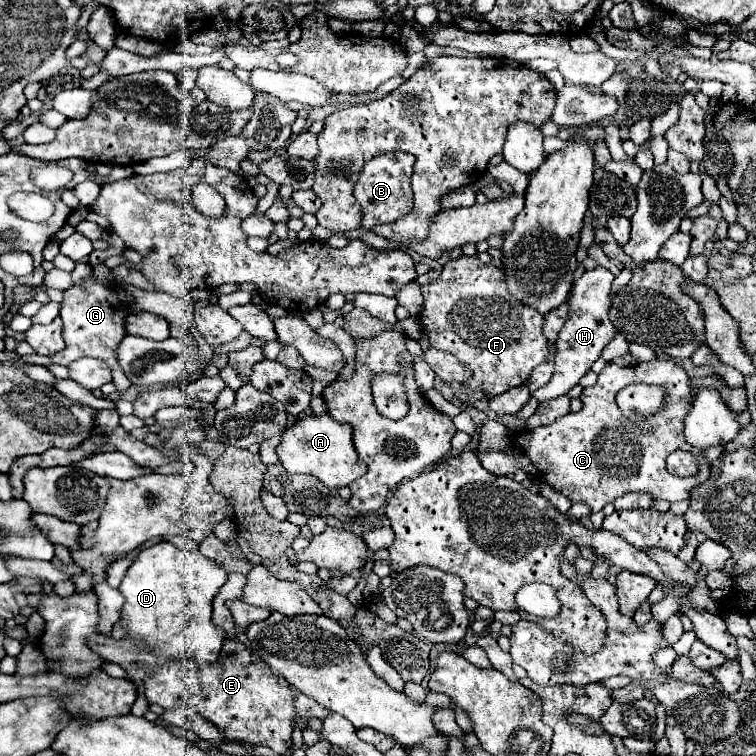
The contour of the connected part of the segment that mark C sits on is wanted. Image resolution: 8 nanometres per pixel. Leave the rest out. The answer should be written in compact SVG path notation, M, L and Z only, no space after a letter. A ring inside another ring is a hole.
M654 359L630 367L606 363L602 373L598 375L598 383L582 391L582 403L584 405L578 413L568 413L550 425L542 425L534 431L528 429L520 433L520 437L516 437L514 441L514 449L510 449L508 453L488 453L480 449L474 449L474 453L478 455L482 467L490 473L514 475L516 469L512 471L512 457L518 459L520 451L530 459L544 483L552 485L570 501L582 501L590 505L592 511L600 511L606 503L612 503L616 497L628 491L646 491L654 499L682 501L690 497L692 487L704 483L710 477L710 461L706 457L700 459L700 471L694 477L672 477L666 471L666 457L672 451L684 449L698 455L696 451L692 451L694 447L688 445L684 437L684 419L692 407L692 385L690 377L676 361ZM634 383L662 385L666 389L664 406L655 414L647 416L649 424L654 429L650 435L640 433L636 425L622 417L614 403L616 393Z

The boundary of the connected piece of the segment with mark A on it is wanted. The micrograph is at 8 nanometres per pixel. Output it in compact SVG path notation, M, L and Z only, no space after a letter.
M328 413L316 417L302 417L298 423L286 429L278 451L278 459L288 473L306 473L318 477L326 487L340 489L366 473L366 463L358 457L352 443L352 427L332 419Z

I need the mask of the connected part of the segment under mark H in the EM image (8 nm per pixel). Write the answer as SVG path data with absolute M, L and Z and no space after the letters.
M596 267L596 269L586 271L574 283L572 297L568 301L570 303L570 319L562 327L558 341L556 341L556 355L554 355L554 361L556 361L554 369L556 371L544 387L540 387L532 393L534 399L550 401L560 395L566 395L576 385L576 381L580 381L580 377L588 373L590 365L602 355L604 347L614 339L616 329L612 327L612 323L608 319L608 309L612 303L612 297L610 297L612 281L614 281L614 275L608 269Z

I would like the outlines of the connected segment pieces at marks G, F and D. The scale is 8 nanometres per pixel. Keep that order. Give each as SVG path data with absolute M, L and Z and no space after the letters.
M90 273L78 285L64 289L64 301L62 301L60 317L64 321L62 335L64 335L64 341L66 341L66 349L60 351L58 355L52 355L50 359L56 365L64 365L64 367L70 365L72 361L80 359L80 357L102 359L110 365L112 381L116 383L118 391L128 389L132 383L126 379L126 375L124 375L124 371L118 363L118 357L116 357L116 349L126 335L124 323L126 323L126 317L128 317L128 303L120 297L120 287L114 285L114 283L106 285L94 273Z
M462 255L456 261L448 261L436 283L422 287L422 295L424 307L420 311L420 325L428 335L430 345L434 349L456 355L466 367L472 369L472 377L466 383L462 383L464 387L484 389L488 397L494 397L498 393L526 383L530 371L538 367L550 353L548 339L542 333L544 315L514 299L506 289L504 271L494 265L482 265L478 257Z
M162 541L144 549L138 559L128 567L118 591L124 595L122 623L128 629L128 637L150 647L158 655L194 659L196 663L214 663L224 643L224 631L212 623L212 599L226 583L228 571L224 565L200 555L198 551L178 549L174 543Z

